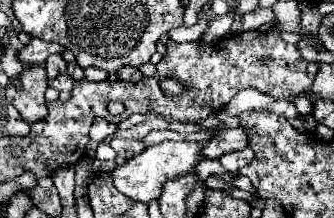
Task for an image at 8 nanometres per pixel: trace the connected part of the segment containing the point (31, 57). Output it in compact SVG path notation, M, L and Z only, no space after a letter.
M37 37L31 39L31 43L27 47L23 47L19 53L17 53L17 59L25 65L25 67L31 67L31 65L43 65L45 59L53 53L61 53L65 47L57 45L57 43L45 43Z

